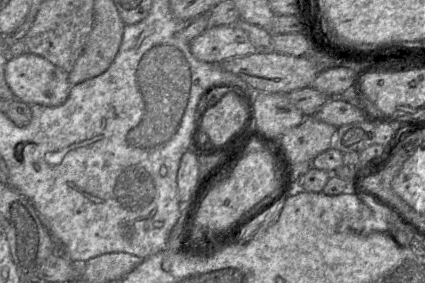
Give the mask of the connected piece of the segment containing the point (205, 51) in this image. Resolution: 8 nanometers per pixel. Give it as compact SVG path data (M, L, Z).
M237 25L210 26L189 44L196 59L212 64L256 53L248 35Z

